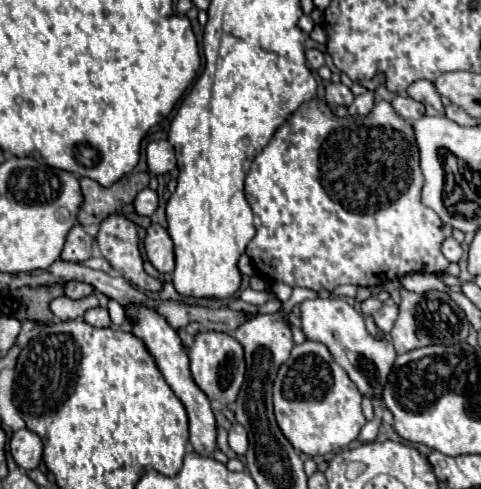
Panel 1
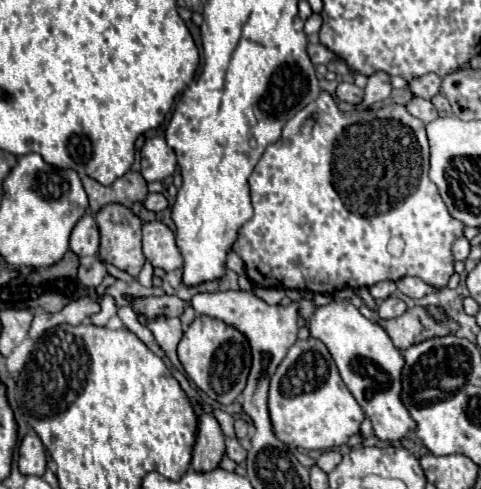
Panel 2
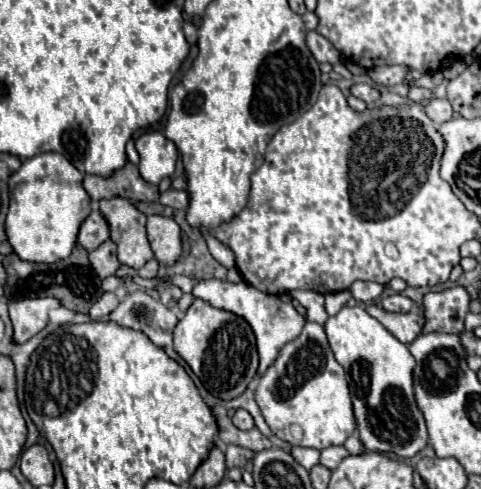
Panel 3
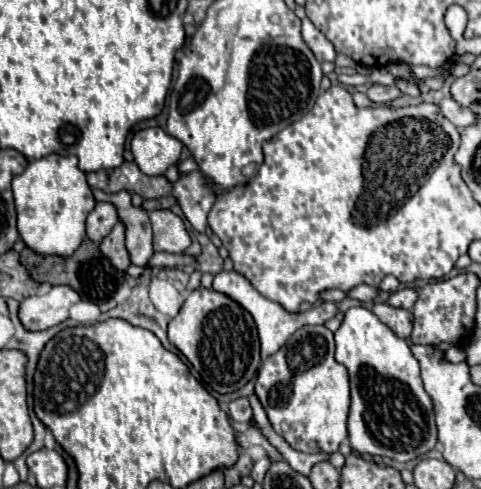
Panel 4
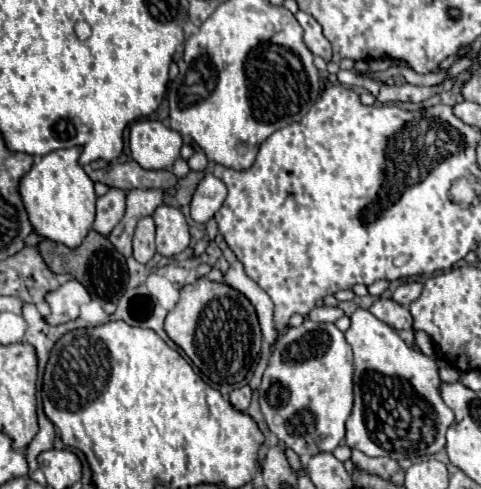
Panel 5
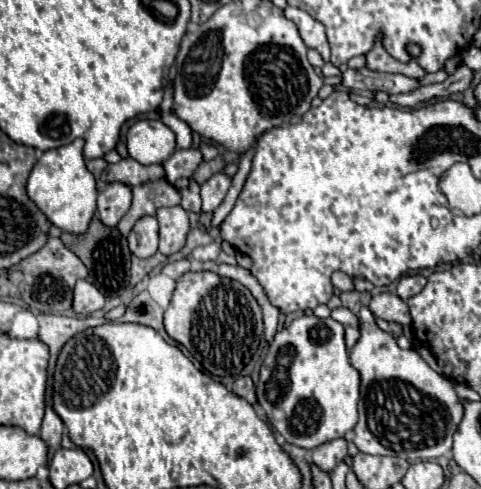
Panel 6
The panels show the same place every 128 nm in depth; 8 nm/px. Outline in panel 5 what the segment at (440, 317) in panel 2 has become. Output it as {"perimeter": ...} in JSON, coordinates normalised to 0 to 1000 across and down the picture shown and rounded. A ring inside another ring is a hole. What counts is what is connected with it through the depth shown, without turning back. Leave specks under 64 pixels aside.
{"perimeter":[[[786,609],[773,626],[769,626],[769,638],[802,658],[807,667],[823,671],[823,675],[857,675],[857,642],[844,626],[819,618],[815,609]]]}

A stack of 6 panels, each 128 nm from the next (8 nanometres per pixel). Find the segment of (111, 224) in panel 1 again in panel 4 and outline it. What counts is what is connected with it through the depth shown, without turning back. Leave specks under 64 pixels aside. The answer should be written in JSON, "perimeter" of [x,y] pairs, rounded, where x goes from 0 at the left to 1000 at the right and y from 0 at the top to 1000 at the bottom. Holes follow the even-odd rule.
{"perimeter":[[[195,389],[200,409],[220,409],[220,405],[241,405],[241,425],[249,438],[249,450],[262,458],[262,503],[270,515],[270,532],[279,544],[299,544],[316,528],[316,462],[308,434],[295,425],[279,425],[270,413],[266,393],[245,393],[245,397],[220,397],[208,389]]]}

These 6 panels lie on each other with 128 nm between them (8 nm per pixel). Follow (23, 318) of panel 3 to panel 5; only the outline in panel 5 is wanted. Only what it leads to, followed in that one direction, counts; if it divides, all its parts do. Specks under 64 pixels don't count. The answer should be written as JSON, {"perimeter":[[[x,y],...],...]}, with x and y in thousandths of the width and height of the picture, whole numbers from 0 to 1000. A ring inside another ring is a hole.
{"perimeter":[[[150,569],[137,581],[129,581],[121,593],[104,597],[96,613],[108,634],[108,642],[96,646],[96,654],[104,663],[133,663],[162,650],[166,626],[183,622],[191,609],[187,609],[187,597],[162,573]]]}

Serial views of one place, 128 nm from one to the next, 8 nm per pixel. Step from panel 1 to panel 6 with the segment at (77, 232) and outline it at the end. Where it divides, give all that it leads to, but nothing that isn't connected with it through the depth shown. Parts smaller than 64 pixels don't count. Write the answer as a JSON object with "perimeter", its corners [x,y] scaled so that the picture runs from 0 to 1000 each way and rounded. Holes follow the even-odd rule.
{"perimeter":[[[233,372],[204,401],[204,438],[220,462],[241,462],[274,417],[274,384]]]}

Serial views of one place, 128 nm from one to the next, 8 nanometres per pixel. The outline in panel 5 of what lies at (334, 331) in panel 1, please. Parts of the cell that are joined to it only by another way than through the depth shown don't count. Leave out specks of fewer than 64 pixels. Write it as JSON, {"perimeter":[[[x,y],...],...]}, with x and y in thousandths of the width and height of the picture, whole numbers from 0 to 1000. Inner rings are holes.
{"perimeter":[[[744,630],[728,650],[732,667],[719,679],[719,695],[736,720],[736,838],[719,863],[719,908],[761,933],[807,933],[819,941],[873,937],[923,920],[927,879],[944,859],[944,843],[915,810],[919,777],[906,740],[873,716],[844,708],[819,671],[790,658],[765,634]]]}

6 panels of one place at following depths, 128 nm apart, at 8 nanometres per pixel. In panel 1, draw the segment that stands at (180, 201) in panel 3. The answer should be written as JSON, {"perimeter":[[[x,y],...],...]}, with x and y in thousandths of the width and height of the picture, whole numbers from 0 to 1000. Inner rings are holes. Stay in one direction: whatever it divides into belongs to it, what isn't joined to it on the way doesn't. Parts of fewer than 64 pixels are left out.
{"perimeter":[[[299,384],[279,409],[279,425],[295,442],[316,442],[324,434],[324,425],[328,425],[328,397],[320,389],[312,389],[312,384]]]}

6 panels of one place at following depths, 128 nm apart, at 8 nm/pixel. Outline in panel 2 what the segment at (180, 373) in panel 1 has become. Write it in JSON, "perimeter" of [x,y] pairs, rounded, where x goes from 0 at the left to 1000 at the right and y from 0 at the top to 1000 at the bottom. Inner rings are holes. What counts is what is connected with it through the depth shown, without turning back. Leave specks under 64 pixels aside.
{"perimeter":[[[412,834],[412,900],[399,928],[399,957],[407,965],[437,965],[441,957],[457,953],[457,941],[466,933],[466,888],[441,847],[420,843]]]}

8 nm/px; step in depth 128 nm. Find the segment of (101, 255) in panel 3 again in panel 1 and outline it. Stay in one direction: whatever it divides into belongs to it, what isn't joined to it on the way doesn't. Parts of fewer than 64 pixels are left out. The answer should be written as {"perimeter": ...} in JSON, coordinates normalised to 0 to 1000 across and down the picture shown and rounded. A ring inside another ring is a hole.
{"perimeter":[[[146,573],[137,581],[137,605],[146,609],[179,609],[195,597],[195,585],[191,581],[179,581],[179,577],[162,577],[162,573]]]}

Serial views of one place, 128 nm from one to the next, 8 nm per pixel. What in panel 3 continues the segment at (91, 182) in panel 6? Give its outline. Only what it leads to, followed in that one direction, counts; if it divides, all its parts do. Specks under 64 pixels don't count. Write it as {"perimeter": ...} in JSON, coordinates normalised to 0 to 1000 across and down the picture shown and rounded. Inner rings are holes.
{"perimeter":[[[121,311],[58,323],[37,352],[21,360],[21,434],[12,442],[12,479],[29,515],[58,536],[133,532],[146,524],[162,466],[191,434],[187,401],[170,380],[175,356]]]}

